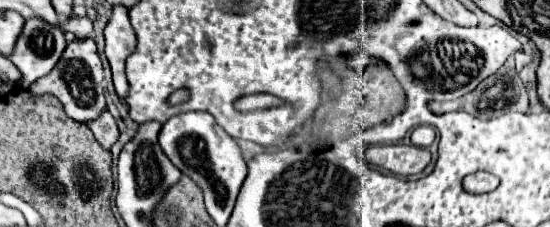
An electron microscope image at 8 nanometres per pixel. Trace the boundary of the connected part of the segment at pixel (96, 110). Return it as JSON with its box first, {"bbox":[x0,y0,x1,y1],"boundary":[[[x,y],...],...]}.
{"bbox":[28,38,106,122],"boundary":[[[92,38],[74,40],[74,42],[68,44],[68,48],[64,50],[62,58],[54,66],[54,72],[50,72],[48,76],[36,80],[28,88],[28,94],[34,96],[34,98],[44,96],[44,94],[52,94],[52,96],[56,96],[62,102],[66,114],[72,120],[90,122],[90,120],[102,116],[102,112],[106,112],[106,98],[104,98],[102,78],[104,78],[104,68],[102,68],[100,56],[96,52],[94,40]]]}

